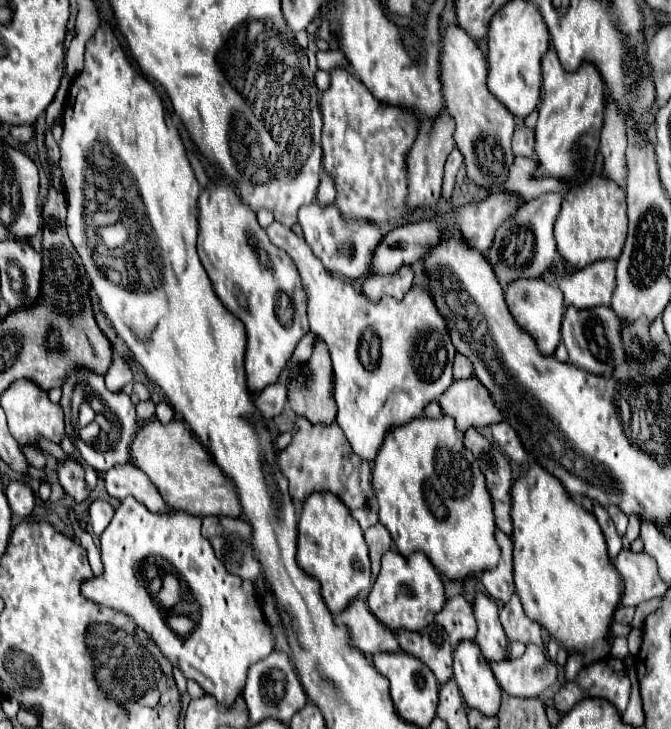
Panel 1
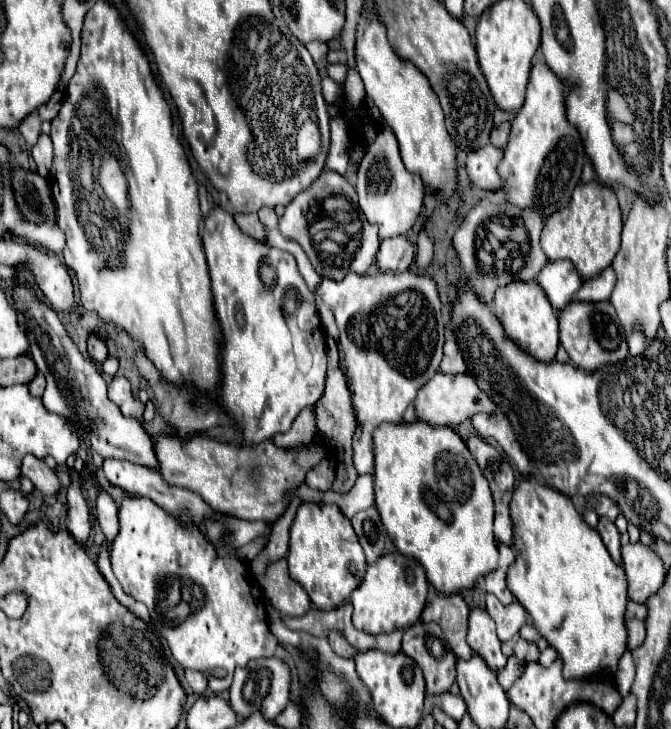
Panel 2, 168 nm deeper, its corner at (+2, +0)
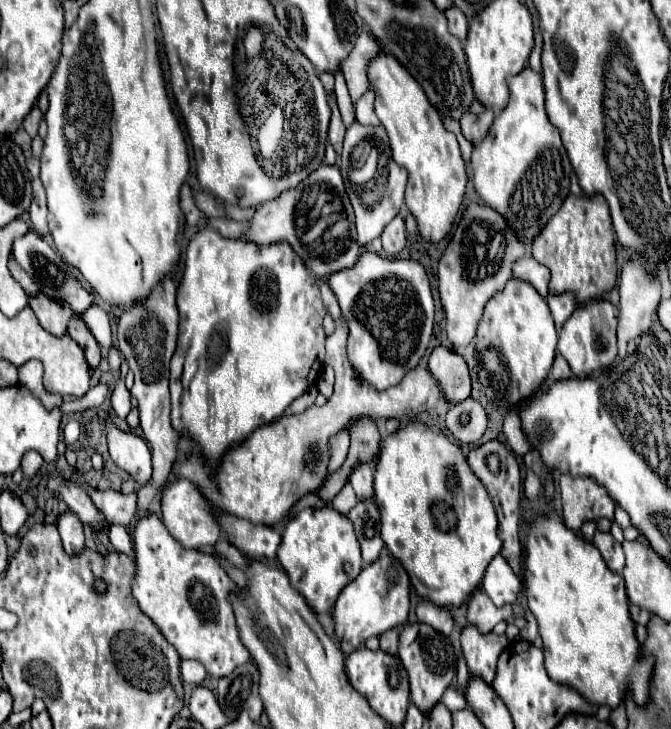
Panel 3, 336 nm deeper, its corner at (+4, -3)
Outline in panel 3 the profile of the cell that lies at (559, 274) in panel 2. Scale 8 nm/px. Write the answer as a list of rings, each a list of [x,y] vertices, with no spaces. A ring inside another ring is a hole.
[[[526,256],[514,264],[514,276],[532,284],[542,298],[550,296],[550,270],[538,264],[532,256]]]

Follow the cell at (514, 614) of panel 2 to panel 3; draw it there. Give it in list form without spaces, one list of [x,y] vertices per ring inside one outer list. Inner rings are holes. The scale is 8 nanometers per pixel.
[[[478,588],[468,602],[468,622],[478,626],[478,630],[482,634],[492,632],[492,628],[498,622],[508,622],[512,618],[512,606],[504,606],[504,608],[496,608],[494,602],[490,602],[488,594]]]

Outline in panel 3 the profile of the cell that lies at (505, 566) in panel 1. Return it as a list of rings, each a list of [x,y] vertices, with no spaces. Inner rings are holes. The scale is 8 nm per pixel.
[[[498,554],[488,564],[482,586],[496,606],[504,606],[504,604],[514,604],[522,584],[520,578],[508,566],[508,562]]]

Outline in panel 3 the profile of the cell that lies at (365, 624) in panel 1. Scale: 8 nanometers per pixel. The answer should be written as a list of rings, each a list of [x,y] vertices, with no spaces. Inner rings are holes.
[[[392,628],[392,630],[384,632],[380,636],[380,650],[384,650],[386,654],[396,656],[398,654],[398,634],[400,634],[398,628]]]

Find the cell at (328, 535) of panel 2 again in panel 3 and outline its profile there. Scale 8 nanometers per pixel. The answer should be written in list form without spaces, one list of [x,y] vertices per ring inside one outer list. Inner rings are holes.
[[[324,506],[316,510],[306,508],[294,520],[290,520],[282,534],[282,544],[278,548],[278,560],[284,572],[288,574],[290,584],[306,598],[308,606],[316,614],[330,612],[334,608],[334,598],[338,598],[338,590],[342,590],[342,586],[346,586],[346,582],[350,582],[350,578],[356,578],[362,570],[360,546],[358,546],[352,522],[344,514],[336,512],[332,506]]]

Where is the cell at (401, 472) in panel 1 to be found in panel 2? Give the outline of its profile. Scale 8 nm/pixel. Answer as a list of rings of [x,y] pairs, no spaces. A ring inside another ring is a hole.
[[[414,421],[378,427],[374,447],[376,509],[380,511],[388,537],[400,553],[416,559],[424,567],[426,579],[436,587],[436,591],[450,595],[472,589],[480,577],[494,571],[498,563],[498,549],[492,535],[492,495],[488,481],[480,473],[462,437],[452,427],[432,427],[424,421]]]

